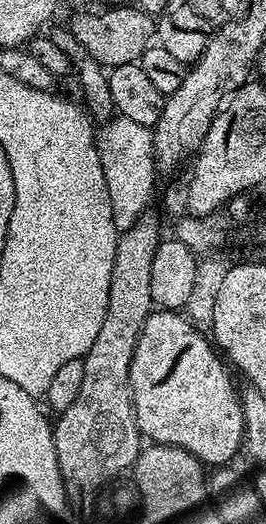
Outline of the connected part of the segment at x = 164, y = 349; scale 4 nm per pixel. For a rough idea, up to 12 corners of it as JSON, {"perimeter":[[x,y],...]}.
{"perimeter":[[151,312],[130,368],[143,438],[226,467],[239,394],[207,334]]}

